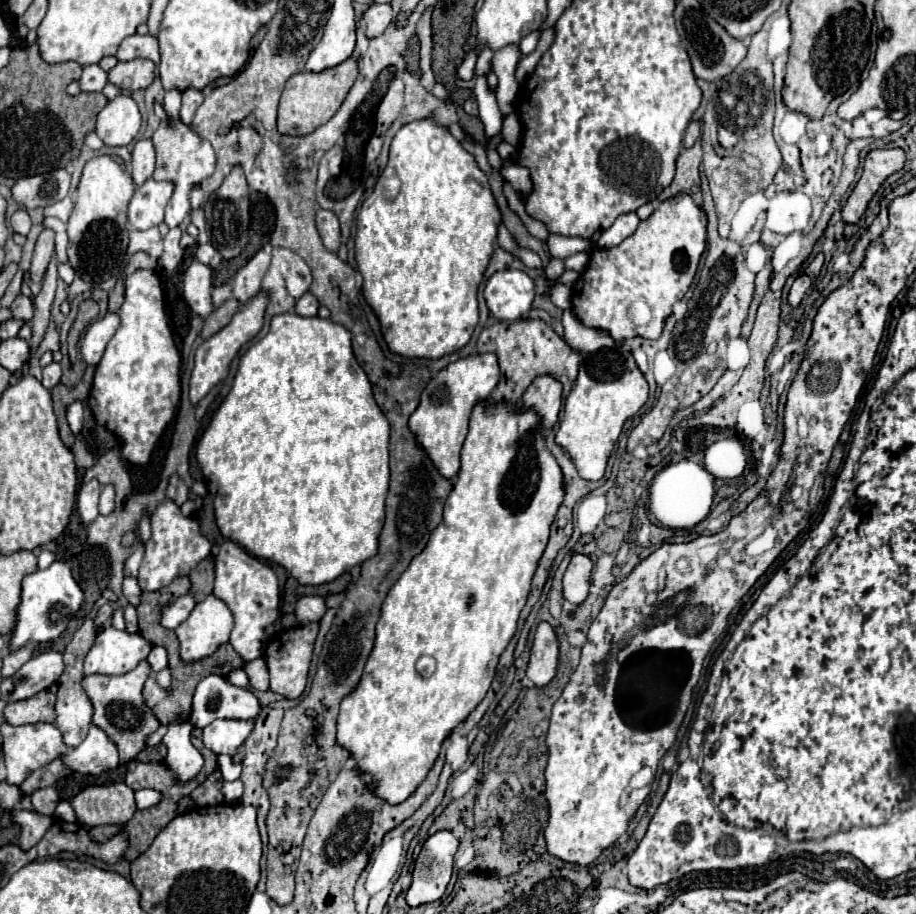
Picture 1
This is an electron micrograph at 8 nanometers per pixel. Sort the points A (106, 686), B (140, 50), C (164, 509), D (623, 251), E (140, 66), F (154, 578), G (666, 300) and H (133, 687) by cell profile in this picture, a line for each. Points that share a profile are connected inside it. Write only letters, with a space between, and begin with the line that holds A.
A H
B
C F
D G
E

